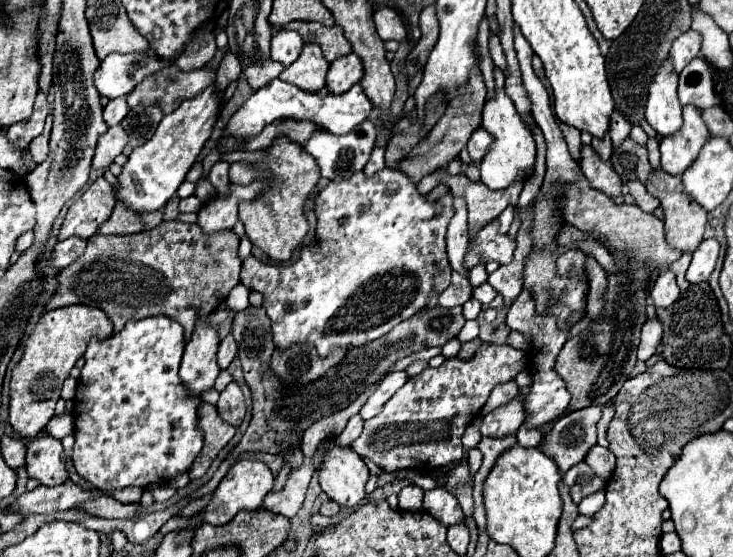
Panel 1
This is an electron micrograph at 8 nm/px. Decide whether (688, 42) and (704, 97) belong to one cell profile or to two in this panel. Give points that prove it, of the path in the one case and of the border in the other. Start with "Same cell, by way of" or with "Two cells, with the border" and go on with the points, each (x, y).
Two cells, with the border (678, 74), (681, 73), (681, 71), (693, 59), (696, 59), (698, 56)

